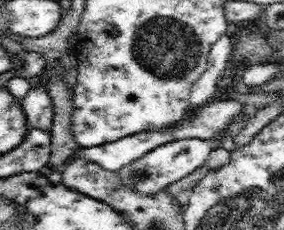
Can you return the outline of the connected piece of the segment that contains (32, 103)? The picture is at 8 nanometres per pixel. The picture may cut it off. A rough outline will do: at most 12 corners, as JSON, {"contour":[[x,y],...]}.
{"contour":[[44,88],[22,100],[30,128],[50,132],[55,112]]}

